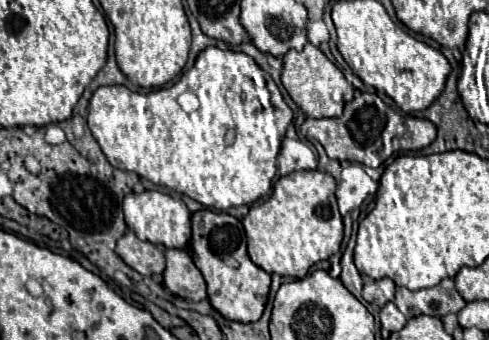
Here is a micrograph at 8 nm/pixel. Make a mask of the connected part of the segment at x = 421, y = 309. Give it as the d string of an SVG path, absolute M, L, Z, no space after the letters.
M444 278L438 286L418 292L412 292L408 288L396 288L394 304L406 318L414 318L418 314L442 318L446 314L458 314L462 306L466 306L462 296L454 288L452 278Z

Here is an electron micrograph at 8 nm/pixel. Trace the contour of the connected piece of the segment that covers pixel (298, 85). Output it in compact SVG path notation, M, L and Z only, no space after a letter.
M310 42L298 52L288 50L288 54L282 58L282 84L290 98L304 110L310 118L336 118L342 114L344 104L352 100L354 88L344 78L344 74Z

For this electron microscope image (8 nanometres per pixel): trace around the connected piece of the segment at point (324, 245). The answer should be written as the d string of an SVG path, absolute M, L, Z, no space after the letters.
M302 170L278 178L272 196L252 206L242 220L250 260L268 274L304 278L310 266L336 254L344 238L344 225L334 192L336 180L324 170Z

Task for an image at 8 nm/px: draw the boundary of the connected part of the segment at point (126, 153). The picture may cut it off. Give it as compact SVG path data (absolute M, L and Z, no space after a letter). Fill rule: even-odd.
M208 46L206 50L202 50L194 62L194 66L190 70L186 70L178 82L174 82L172 86L164 86L160 90L152 90L148 94L140 94L140 92L132 92L126 86L100 86L88 104L88 126L92 136L96 138L96 142L100 144L104 156L108 158L108 162L118 168L118 170L126 170L126 172L136 172L138 176L166 186L170 190L176 190L180 194L190 196L192 200L200 202L206 208L214 208L214 210L228 210L232 206L242 206L242 204L252 204L258 198L266 196L272 188L272 178L276 174L276 156L280 150L280 142L286 134L286 128L292 123L292 110L284 104L282 94L269 74L267 74L248 54L244 52L236 52L236 50L220 50L218 46ZM190 100L198 100L198 108L192 112L182 110L182 106L190 104Z

